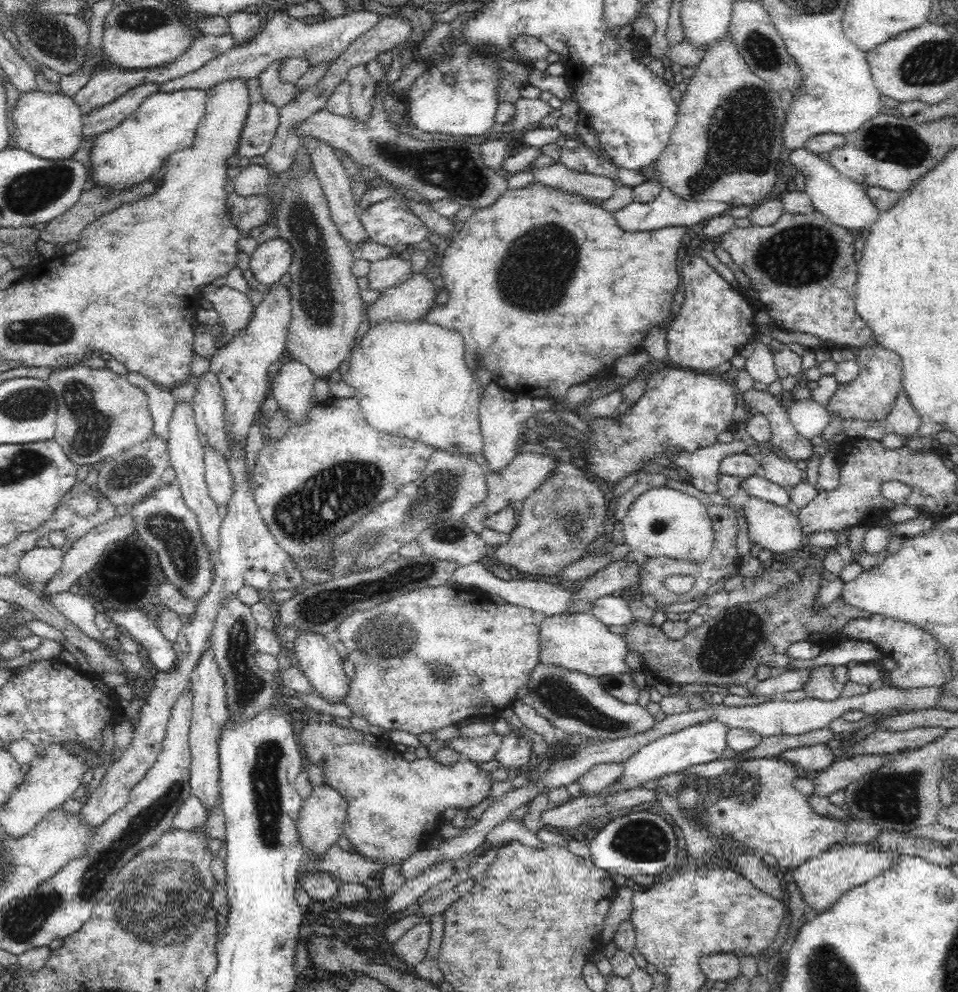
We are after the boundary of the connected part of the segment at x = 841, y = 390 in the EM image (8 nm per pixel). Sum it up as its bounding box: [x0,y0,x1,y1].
[825,343,903,421]

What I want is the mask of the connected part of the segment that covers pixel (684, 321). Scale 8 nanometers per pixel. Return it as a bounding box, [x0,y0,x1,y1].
[666,252,756,372]

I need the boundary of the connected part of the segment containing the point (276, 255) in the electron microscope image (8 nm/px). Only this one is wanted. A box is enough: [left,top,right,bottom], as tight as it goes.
[249,238,291,286]

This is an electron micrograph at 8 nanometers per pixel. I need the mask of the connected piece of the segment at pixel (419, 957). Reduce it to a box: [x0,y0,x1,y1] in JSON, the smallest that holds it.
[393,920,430,967]

